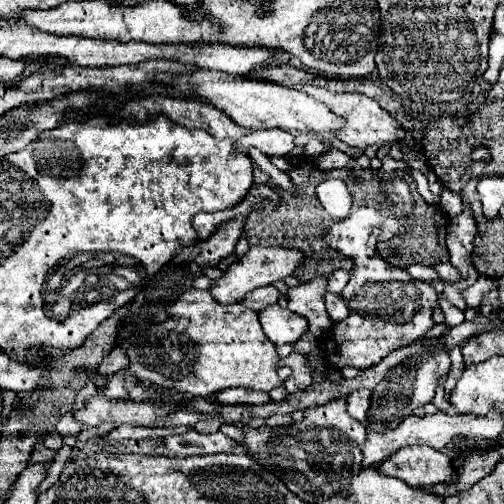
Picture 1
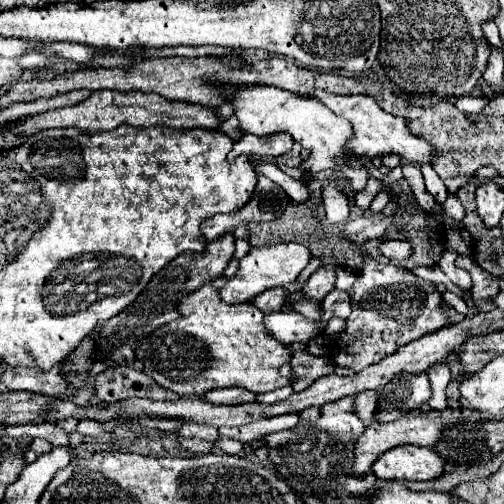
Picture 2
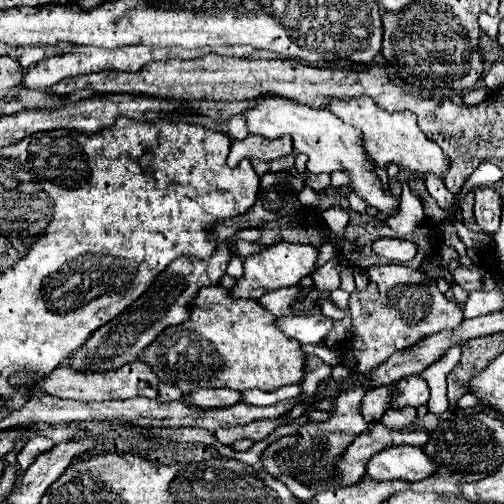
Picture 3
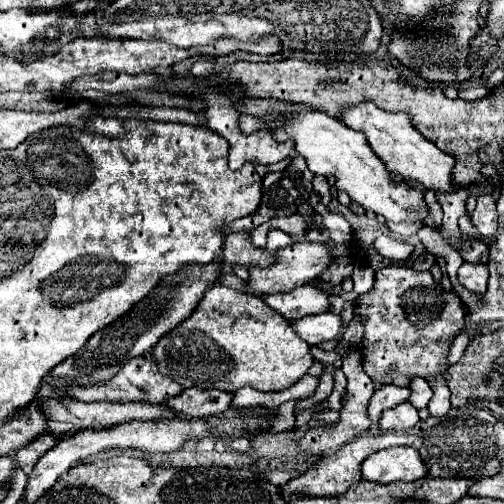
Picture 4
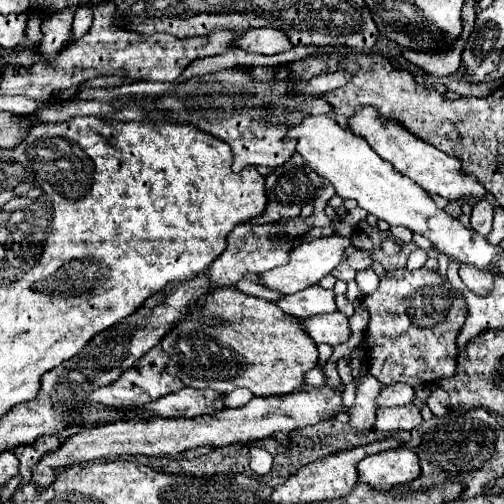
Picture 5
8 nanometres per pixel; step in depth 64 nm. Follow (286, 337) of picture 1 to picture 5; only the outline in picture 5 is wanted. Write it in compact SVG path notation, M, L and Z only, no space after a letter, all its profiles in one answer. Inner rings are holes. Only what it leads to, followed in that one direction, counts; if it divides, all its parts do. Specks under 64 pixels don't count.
M330 312L330 314L316 314L308 316L302 320L302 326L306 334L316 342L326 342L330 346L336 346L340 342L346 342L350 336L350 326L348 318L340 312Z

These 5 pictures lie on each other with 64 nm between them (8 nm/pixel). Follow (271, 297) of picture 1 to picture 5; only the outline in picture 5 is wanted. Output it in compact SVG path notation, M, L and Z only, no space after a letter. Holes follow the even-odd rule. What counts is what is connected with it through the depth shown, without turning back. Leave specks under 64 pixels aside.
M310 286L310 288L296 292L296 294L282 296L280 300L276 300L276 304L282 308L282 312L286 312L288 316L298 318L298 320L304 320L314 314L324 314L324 312L336 310L334 292L324 290L320 286Z

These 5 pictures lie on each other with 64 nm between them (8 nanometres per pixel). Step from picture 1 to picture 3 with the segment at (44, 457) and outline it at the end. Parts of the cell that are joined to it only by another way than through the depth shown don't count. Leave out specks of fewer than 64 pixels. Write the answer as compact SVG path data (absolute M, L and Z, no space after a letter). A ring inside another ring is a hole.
M32 436L32 438L26 442L26 446L22 448L22 452L20 452L20 464L22 464L22 466L30 466L30 464L36 460L38 454L50 450L52 446L54 446L52 440L44 438L44 436Z

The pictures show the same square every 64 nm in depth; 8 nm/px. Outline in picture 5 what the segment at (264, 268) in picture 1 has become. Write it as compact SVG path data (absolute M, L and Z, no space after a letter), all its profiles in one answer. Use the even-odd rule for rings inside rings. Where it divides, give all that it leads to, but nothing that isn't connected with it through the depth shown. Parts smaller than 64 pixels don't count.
M332 234L328 238L310 240L310 242L304 240L304 242L296 244L296 248L292 248L290 260L284 268L274 268L272 272L264 272L264 276L258 276L258 284L266 286L270 290L282 292L282 294L294 294L294 292L300 292L308 286L314 286L314 284L318 284L320 278L328 276L338 266L338 262L344 258L344 250L350 244L352 244L350 238L344 238L344 236L338 236L338 234Z

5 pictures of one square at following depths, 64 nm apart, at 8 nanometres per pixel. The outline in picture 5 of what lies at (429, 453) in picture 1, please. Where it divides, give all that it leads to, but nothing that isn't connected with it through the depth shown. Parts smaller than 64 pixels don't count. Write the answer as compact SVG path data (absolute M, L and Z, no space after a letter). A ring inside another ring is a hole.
M408 448L384 450L366 456L358 464L360 482L372 484L376 488L390 488L398 484L408 484L420 476L420 464L416 452Z

